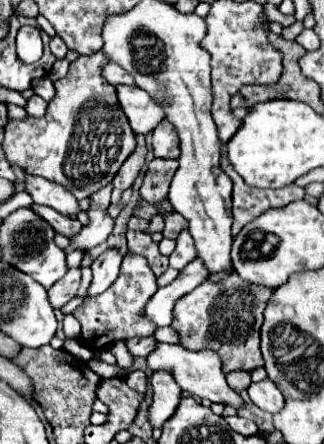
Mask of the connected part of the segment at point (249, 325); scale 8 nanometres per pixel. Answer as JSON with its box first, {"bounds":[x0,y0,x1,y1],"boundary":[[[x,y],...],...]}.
{"bounds":[171,272,273,372],"boundary":[[[235,272],[221,282],[205,280],[195,290],[177,300],[173,308],[171,328],[179,334],[179,344],[191,350],[213,350],[223,362],[223,372],[255,370],[263,366],[259,352],[259,328],[263,324],[263,310],[273,294],[273,288],[247,284]]]}

